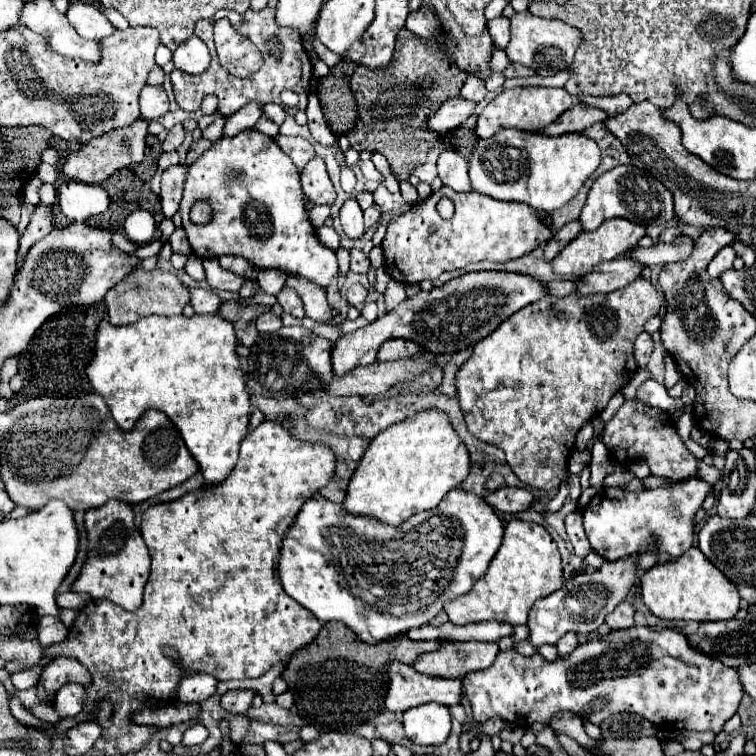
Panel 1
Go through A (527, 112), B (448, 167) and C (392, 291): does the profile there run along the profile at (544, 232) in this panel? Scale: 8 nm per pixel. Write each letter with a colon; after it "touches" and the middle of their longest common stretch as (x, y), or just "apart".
A: apart
B: touches (457, 191)
C: touches (398, 281)

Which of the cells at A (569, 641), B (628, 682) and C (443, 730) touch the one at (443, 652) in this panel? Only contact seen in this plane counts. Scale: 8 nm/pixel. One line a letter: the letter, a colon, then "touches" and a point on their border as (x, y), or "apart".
A: apart
B: touches (481, 669)
C: apart

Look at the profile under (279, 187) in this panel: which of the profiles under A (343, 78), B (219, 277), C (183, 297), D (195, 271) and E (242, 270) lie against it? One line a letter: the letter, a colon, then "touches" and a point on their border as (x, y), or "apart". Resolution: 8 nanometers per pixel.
A: apart
B: touches (210, 257)
C: apart
D: touches (197, 255)
E: touches (241, 257)

